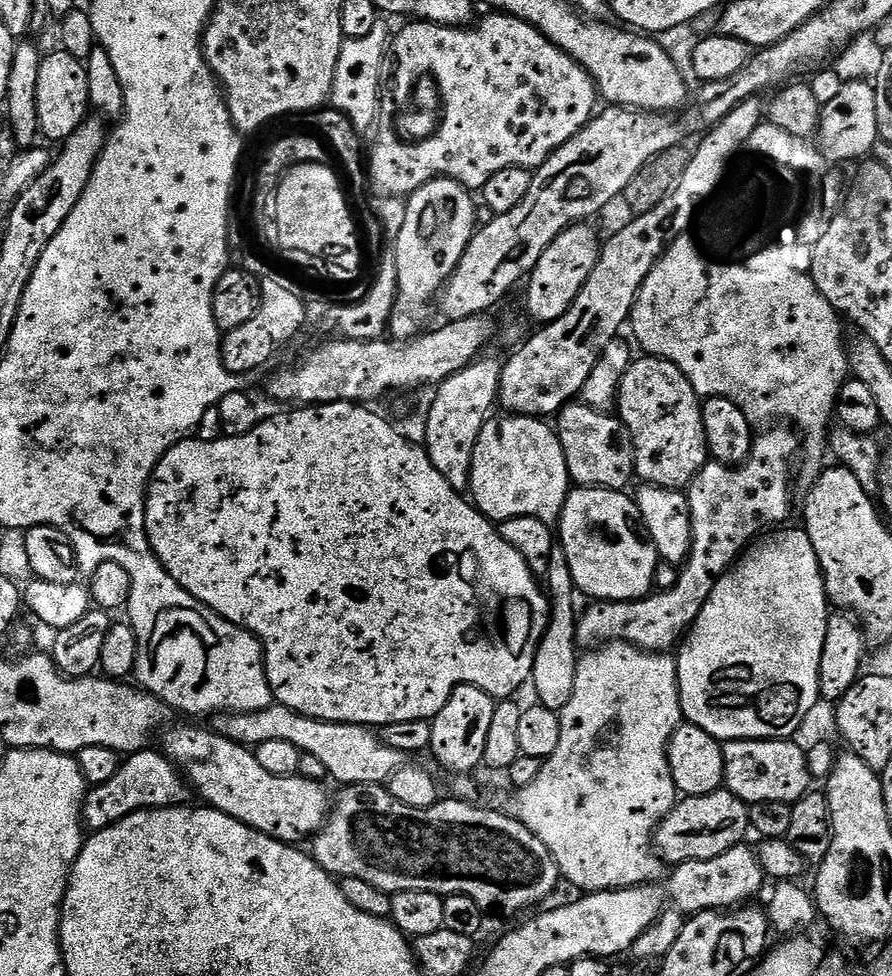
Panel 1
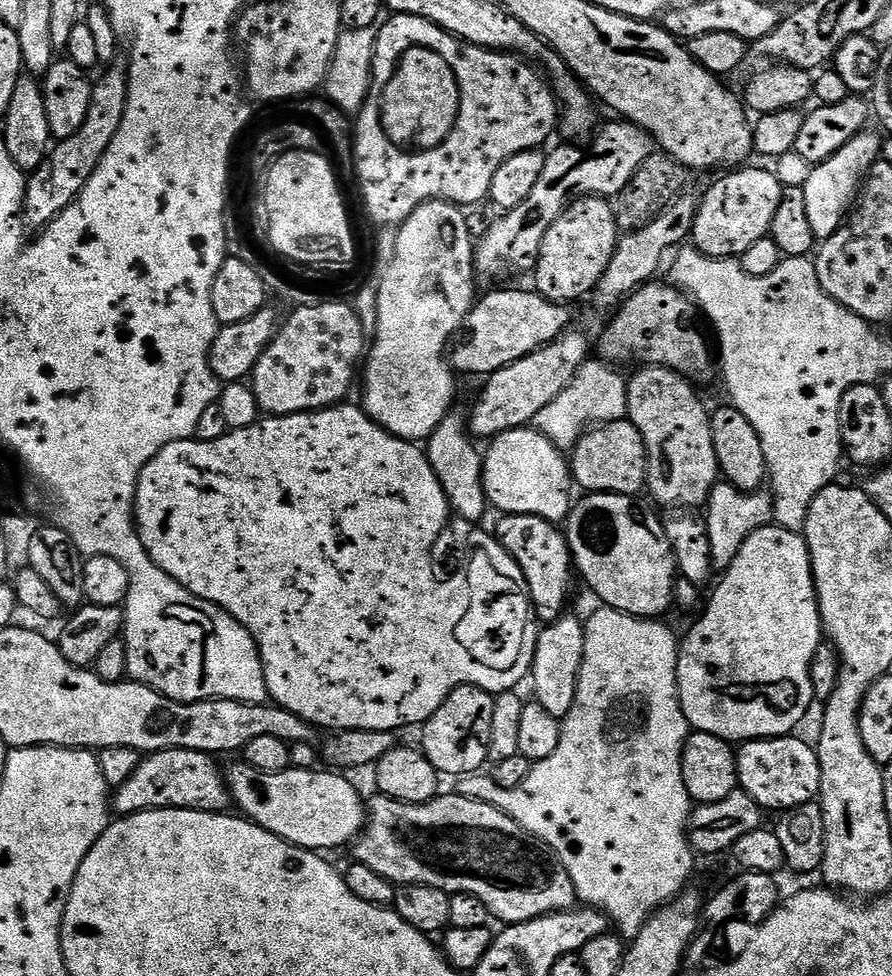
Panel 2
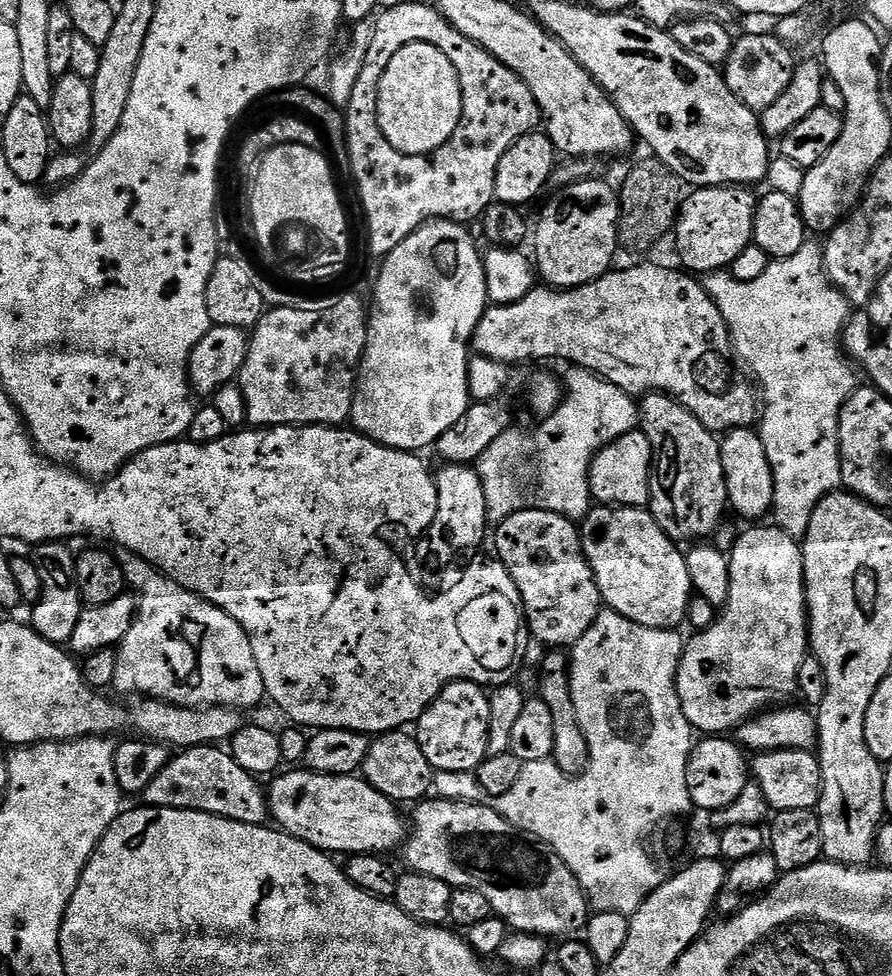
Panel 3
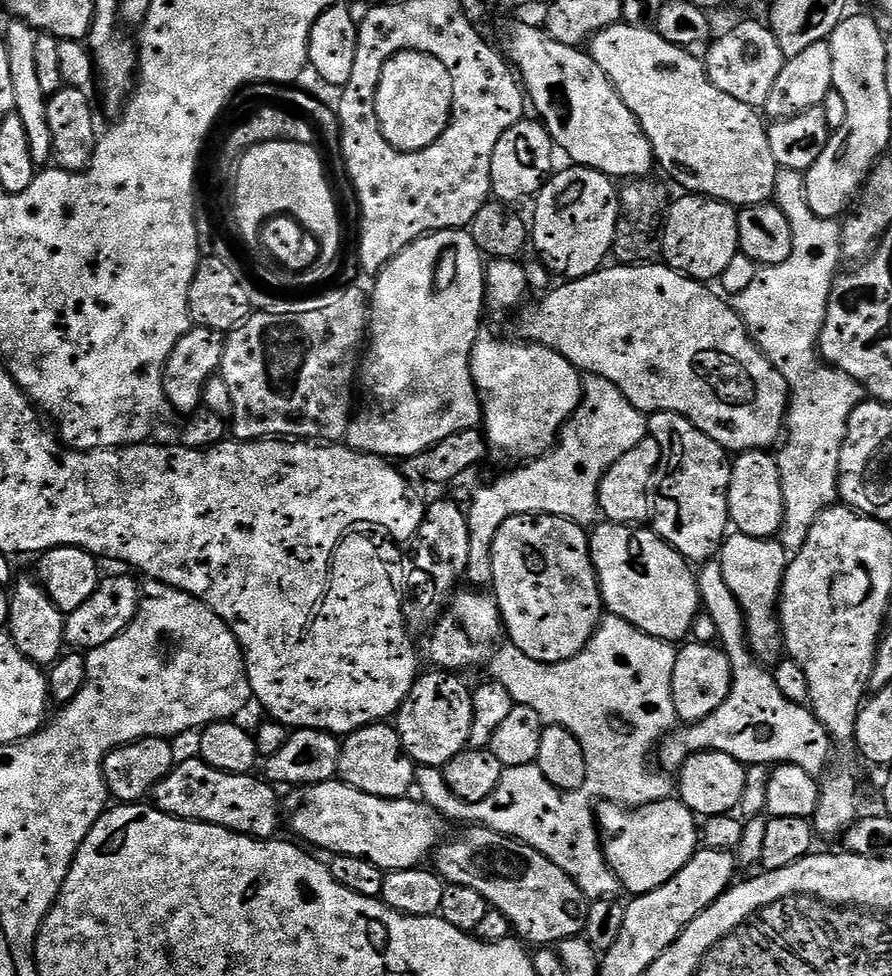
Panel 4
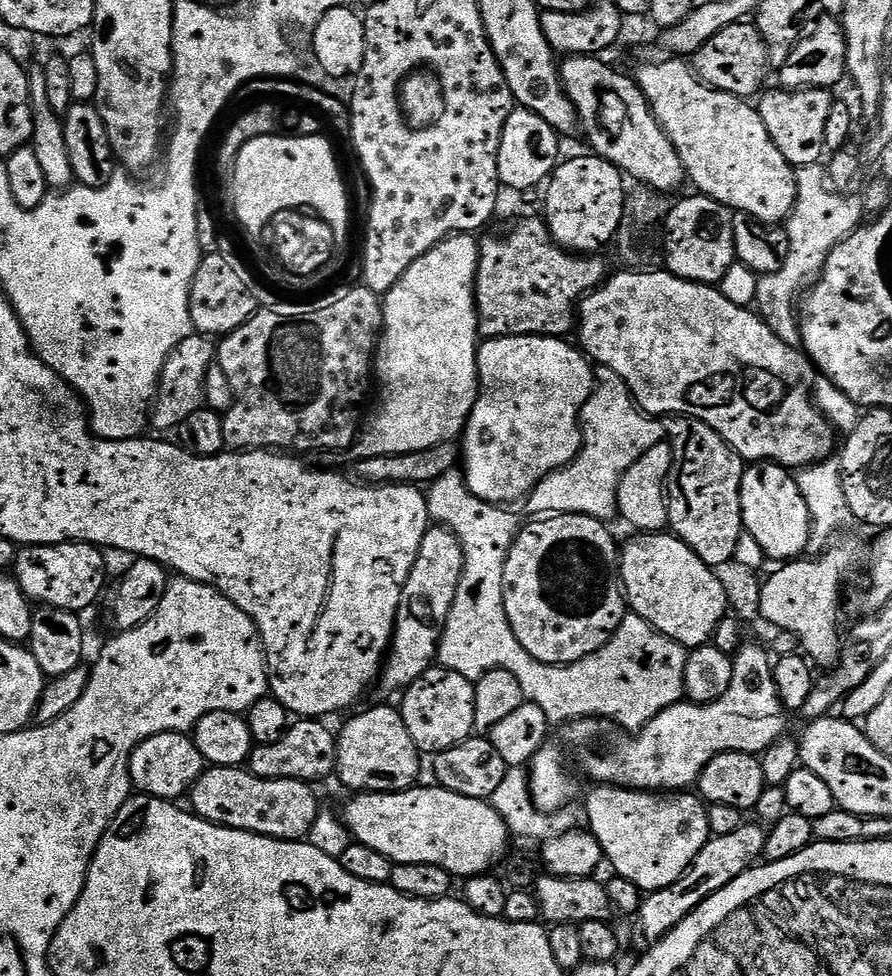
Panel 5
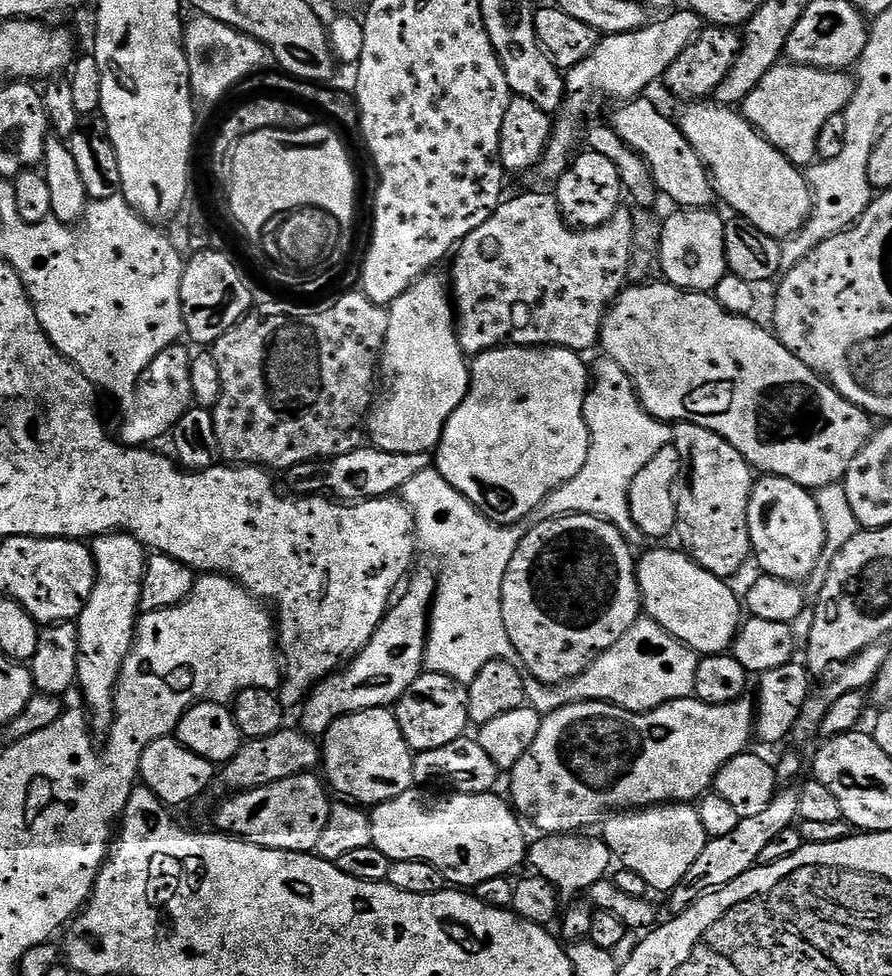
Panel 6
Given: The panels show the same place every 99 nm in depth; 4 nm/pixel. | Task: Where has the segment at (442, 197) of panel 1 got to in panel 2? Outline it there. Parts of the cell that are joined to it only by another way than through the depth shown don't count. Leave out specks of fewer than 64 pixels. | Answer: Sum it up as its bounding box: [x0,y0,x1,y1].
[362,200,478,441]

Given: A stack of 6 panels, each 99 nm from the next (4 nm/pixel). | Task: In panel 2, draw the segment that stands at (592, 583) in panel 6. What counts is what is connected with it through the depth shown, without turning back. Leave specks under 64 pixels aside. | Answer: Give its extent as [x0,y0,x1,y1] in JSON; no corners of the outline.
[494,514,574,622]

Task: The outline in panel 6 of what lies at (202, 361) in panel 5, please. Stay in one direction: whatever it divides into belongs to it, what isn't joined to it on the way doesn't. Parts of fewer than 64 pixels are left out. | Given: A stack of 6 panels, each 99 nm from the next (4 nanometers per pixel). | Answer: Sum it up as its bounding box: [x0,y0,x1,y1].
[119,342,193,448]

